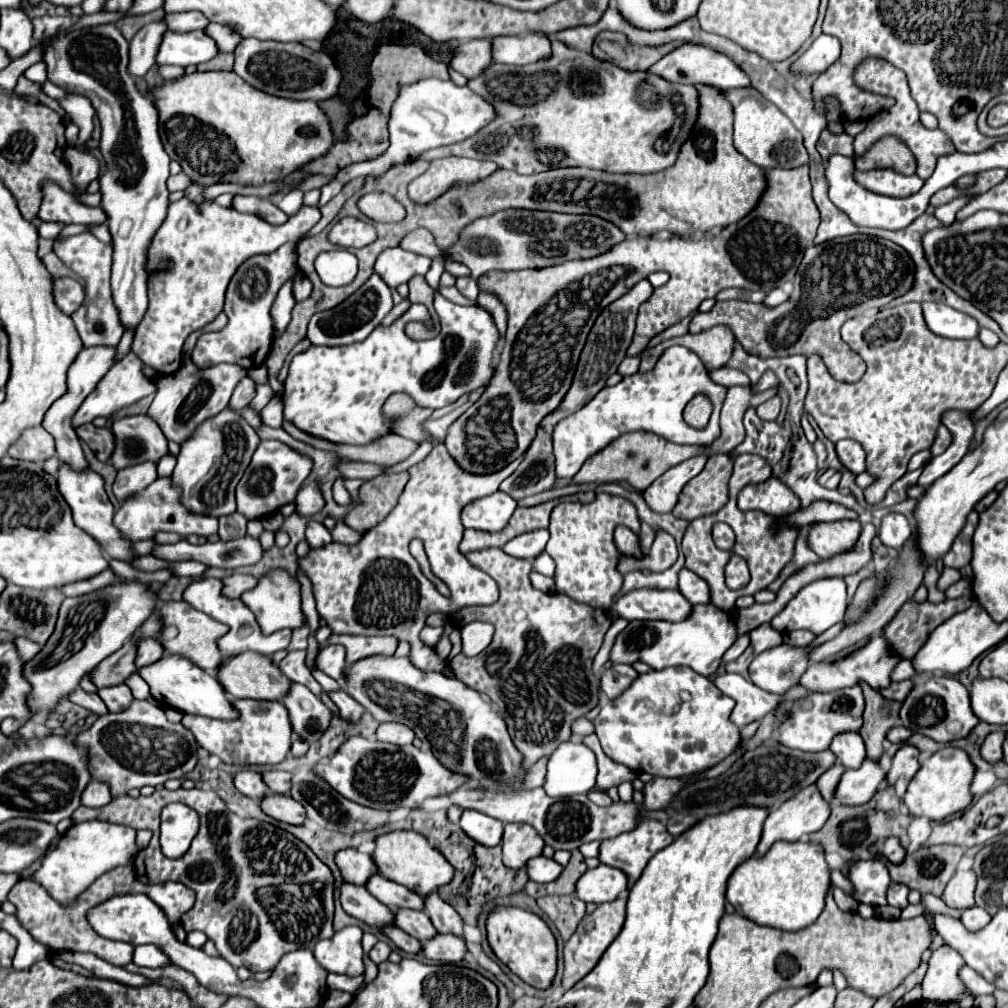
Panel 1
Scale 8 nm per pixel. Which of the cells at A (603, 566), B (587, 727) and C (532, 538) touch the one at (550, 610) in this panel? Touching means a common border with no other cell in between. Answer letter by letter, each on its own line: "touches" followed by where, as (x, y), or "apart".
A: touches (581, 602)
B: touches (572, 723)
C: touches (515, 556)

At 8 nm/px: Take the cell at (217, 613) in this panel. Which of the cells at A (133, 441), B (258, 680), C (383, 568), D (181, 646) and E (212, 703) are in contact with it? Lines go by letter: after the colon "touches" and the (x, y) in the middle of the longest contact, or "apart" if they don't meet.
A: apart
B: touches (246, 651)
C: apart
D: touches (213, 619)
E: apart

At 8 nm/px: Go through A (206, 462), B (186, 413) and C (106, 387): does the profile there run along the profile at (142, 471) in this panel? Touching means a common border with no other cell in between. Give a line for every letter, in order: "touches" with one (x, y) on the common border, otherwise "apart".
A: apart
B: apart
C: apart

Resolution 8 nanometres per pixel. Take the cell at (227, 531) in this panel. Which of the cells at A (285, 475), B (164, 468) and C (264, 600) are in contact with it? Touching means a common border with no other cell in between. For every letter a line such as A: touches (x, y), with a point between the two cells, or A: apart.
A: touches (243, 515)
B: apart
C: apart

